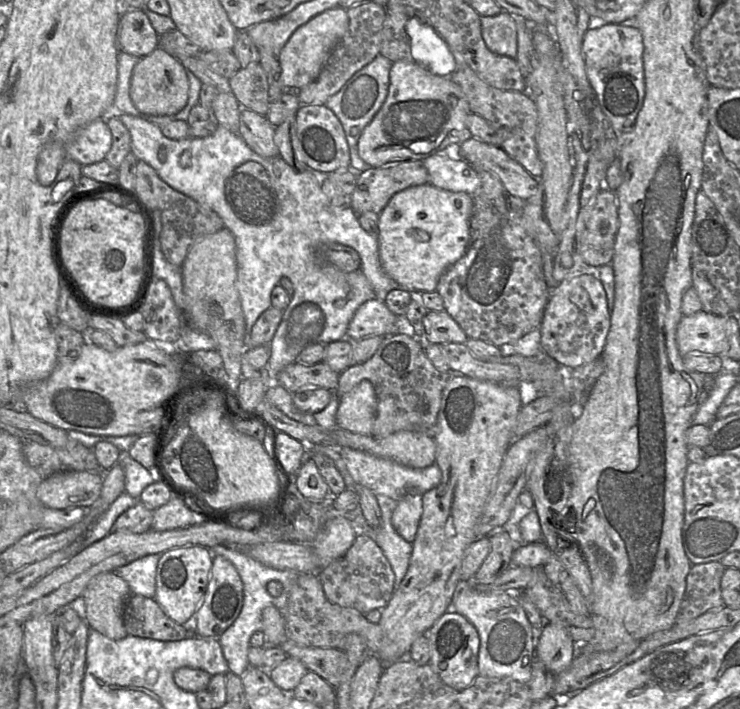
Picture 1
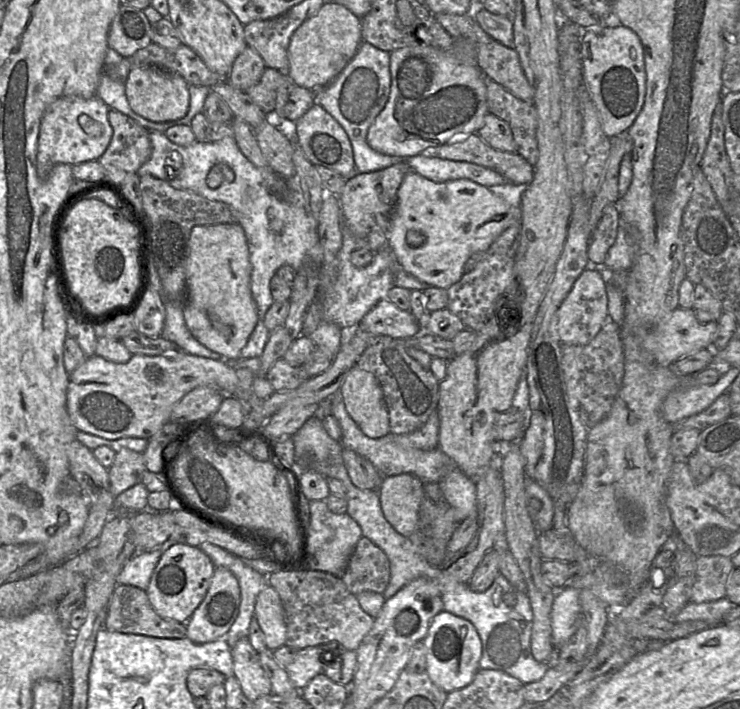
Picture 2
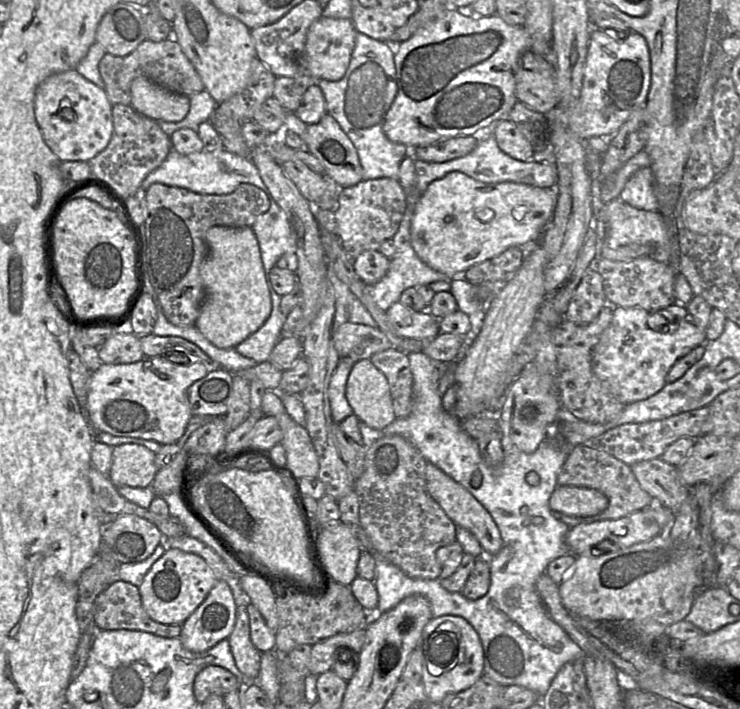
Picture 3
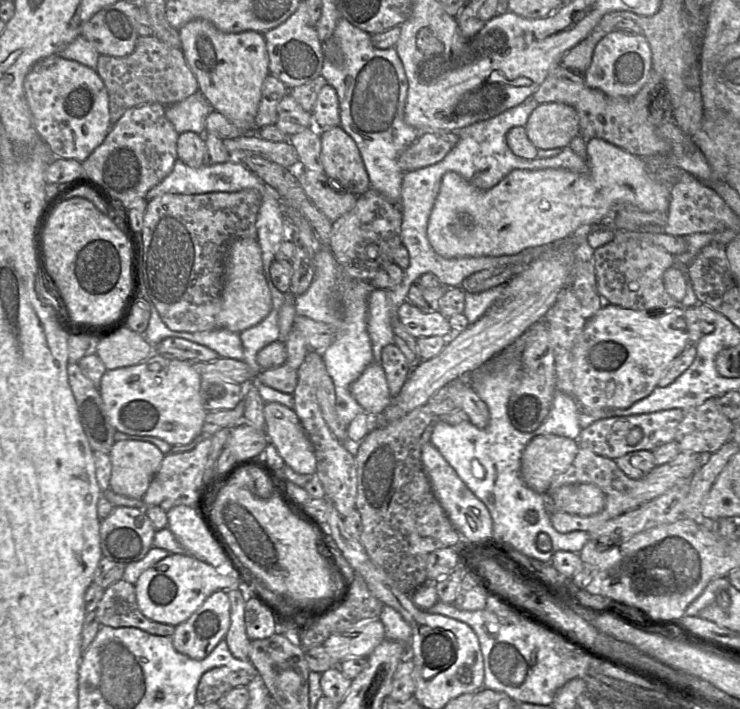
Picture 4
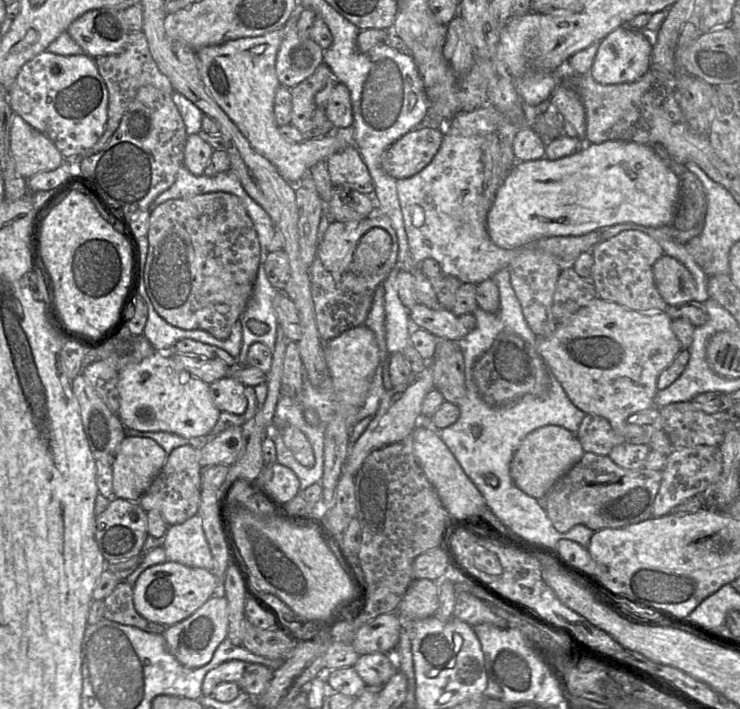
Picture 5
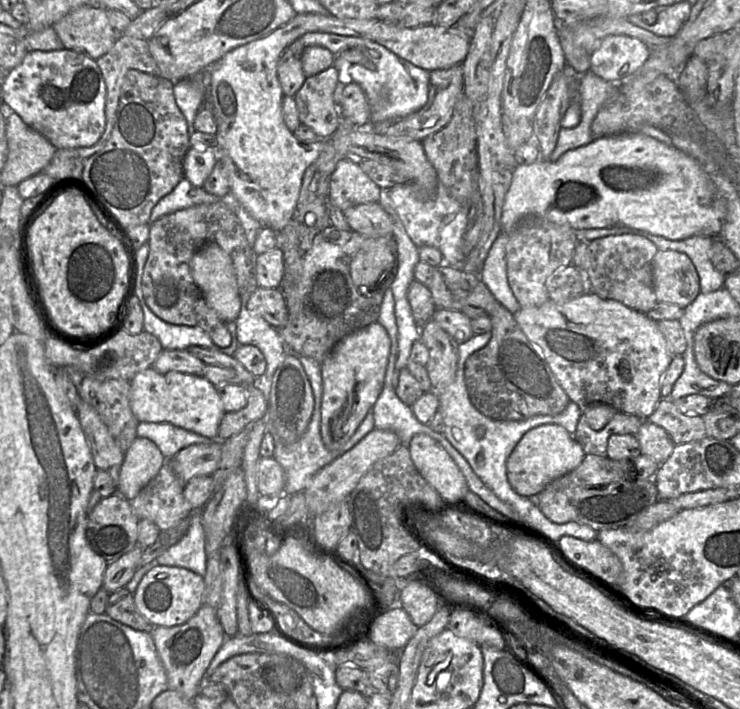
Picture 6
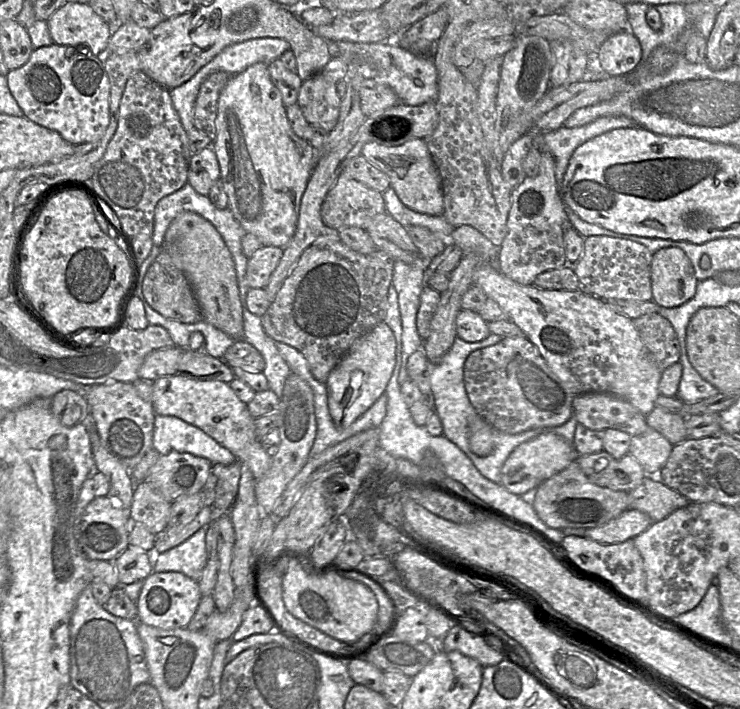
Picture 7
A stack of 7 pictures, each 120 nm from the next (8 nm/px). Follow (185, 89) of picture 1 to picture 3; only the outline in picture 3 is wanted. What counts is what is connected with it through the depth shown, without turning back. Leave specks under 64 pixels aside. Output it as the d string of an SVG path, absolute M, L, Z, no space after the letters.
M145 77L131 83L131 106L143 116L155 121L179 122L190 109L190 98L171 92Z

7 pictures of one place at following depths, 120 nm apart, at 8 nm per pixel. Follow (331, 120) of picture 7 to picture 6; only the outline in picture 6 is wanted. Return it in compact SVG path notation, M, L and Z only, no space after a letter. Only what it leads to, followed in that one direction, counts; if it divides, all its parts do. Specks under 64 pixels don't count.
M332 65L306 77L294 95L300 122L312 128L319 138L330 137L339 125L340 113L333 100L339 80L340 70Z

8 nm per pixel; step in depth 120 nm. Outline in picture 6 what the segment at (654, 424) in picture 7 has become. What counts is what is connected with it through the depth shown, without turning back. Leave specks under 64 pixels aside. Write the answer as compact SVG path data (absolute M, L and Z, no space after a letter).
M662 398L647 421L662 427L675 445L707 437L702 416L683 414L669 398Z

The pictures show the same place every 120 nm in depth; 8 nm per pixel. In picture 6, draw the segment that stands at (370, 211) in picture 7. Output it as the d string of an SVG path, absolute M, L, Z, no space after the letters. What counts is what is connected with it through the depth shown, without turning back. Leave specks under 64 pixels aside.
M347 155L337 163L330 177L328 204L344 211L360 204L379 203L382 191L364 173L359 161Z

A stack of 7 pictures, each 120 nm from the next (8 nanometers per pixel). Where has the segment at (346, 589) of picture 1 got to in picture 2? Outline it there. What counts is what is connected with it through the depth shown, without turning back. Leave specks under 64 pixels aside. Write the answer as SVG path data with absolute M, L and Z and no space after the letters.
M362 536L340 578L355 596L364 591L382 594L390 579L389 560L378 546Z

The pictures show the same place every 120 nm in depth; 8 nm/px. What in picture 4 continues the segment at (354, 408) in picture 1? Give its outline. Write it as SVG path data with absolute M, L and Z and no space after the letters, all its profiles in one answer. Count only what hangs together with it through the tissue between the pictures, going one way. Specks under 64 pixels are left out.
M375 361L351 384L350 392L367 414L382 414L392 400L384 369Z

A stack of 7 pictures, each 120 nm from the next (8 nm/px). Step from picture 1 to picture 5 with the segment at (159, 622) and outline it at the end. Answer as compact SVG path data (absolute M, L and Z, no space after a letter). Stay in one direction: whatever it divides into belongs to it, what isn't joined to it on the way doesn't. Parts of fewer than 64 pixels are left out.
M126 581L117 584L104 599L104 618L123 625L131 625L149 633L162 634L166 626L144 618L134 607L133 587Z

